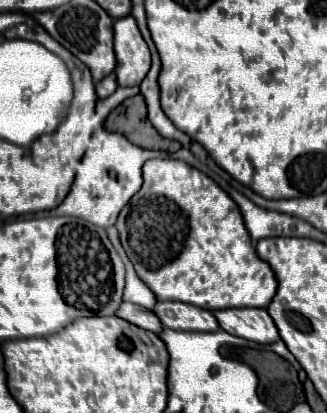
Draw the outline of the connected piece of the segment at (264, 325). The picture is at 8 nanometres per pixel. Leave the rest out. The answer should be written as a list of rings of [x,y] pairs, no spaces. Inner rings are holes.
[[[225,308],[213,314],[225,332],[239,338],[259,344],[273,344],[279,340],[275,324],[263,308]]]

